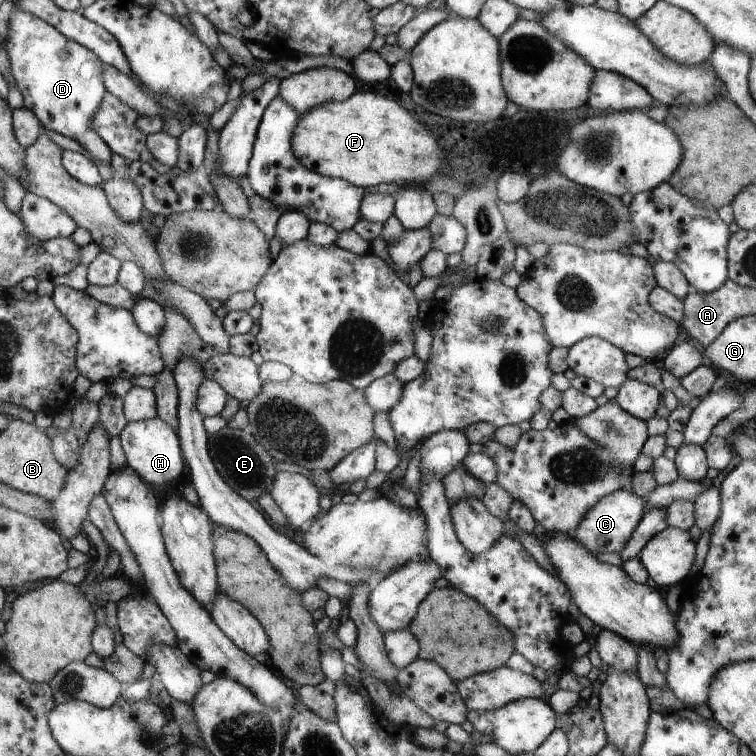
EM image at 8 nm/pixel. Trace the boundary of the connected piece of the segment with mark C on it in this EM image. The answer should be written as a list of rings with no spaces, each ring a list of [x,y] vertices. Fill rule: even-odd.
[[[629,489],[616,490],[612,494],[602,496],[592,508],[588,508],[580,524],[568,534],[596,555],[605,552],[618,553],[628,544],[628,540],[632,540],[632,532],[639,526],[646,510],[647,505],[644,504],[644,498]]]

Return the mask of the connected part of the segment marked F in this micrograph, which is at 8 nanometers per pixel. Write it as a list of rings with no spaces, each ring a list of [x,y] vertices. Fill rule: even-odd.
[[[355,92],[348,100],[320,104],[299,116],[292,152],[304,168],[363,189],[404,181],[420,183],[444,168],[442,148],[430,130],[398,102],[370,92]]]

